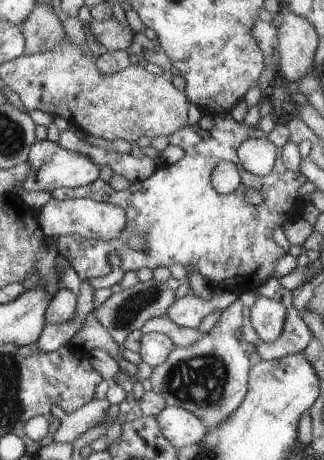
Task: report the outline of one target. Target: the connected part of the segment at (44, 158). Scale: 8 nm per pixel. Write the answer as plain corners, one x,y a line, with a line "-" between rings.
37,140
30,147
27,163
31,166
31,171
21,183
21,186
27,191
49,191
51,193
57,188
78,188
93,183
100,173
100,166
91,161
91,158
66,150
57,142
49,140

